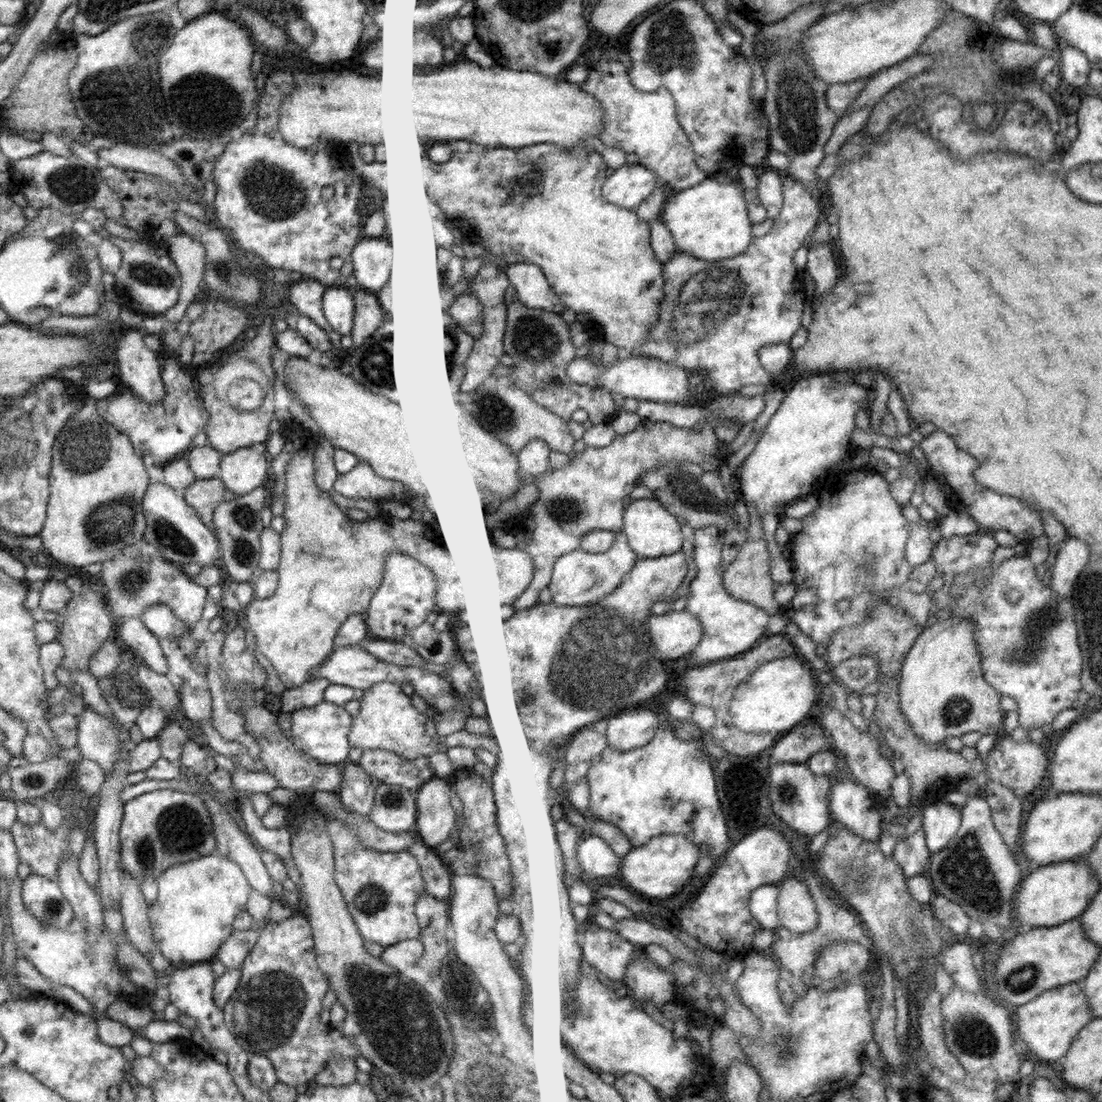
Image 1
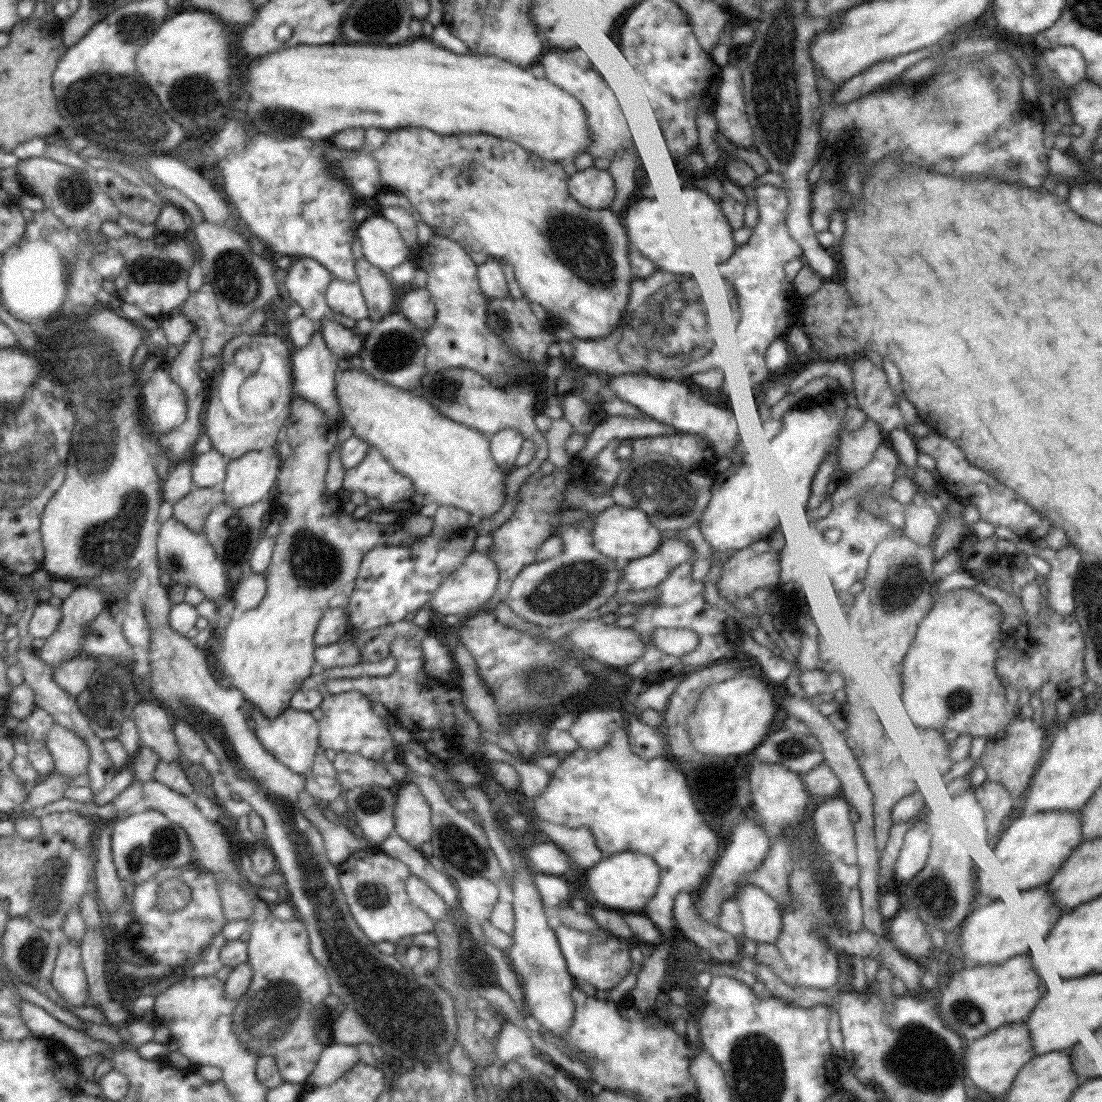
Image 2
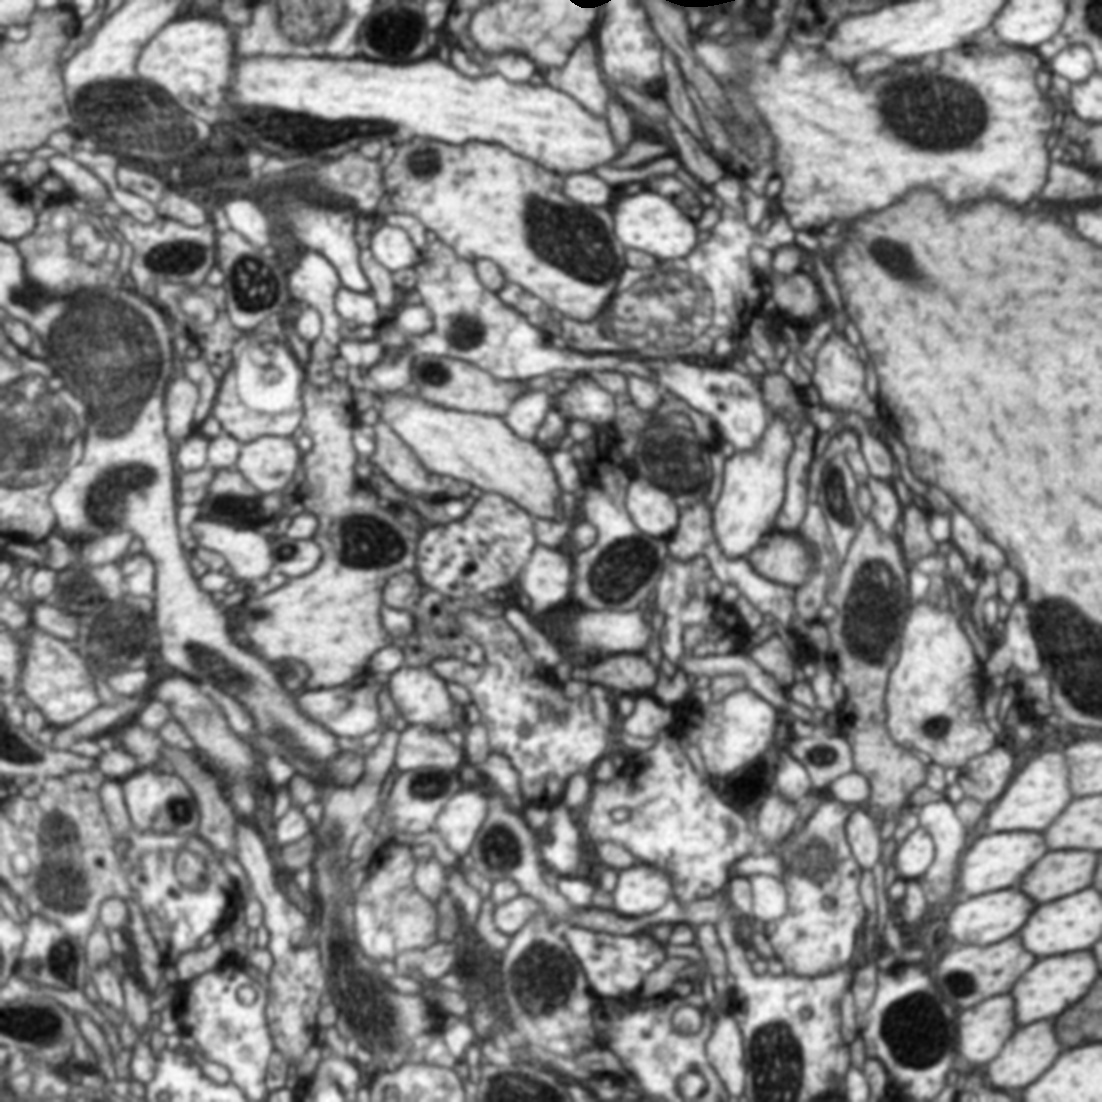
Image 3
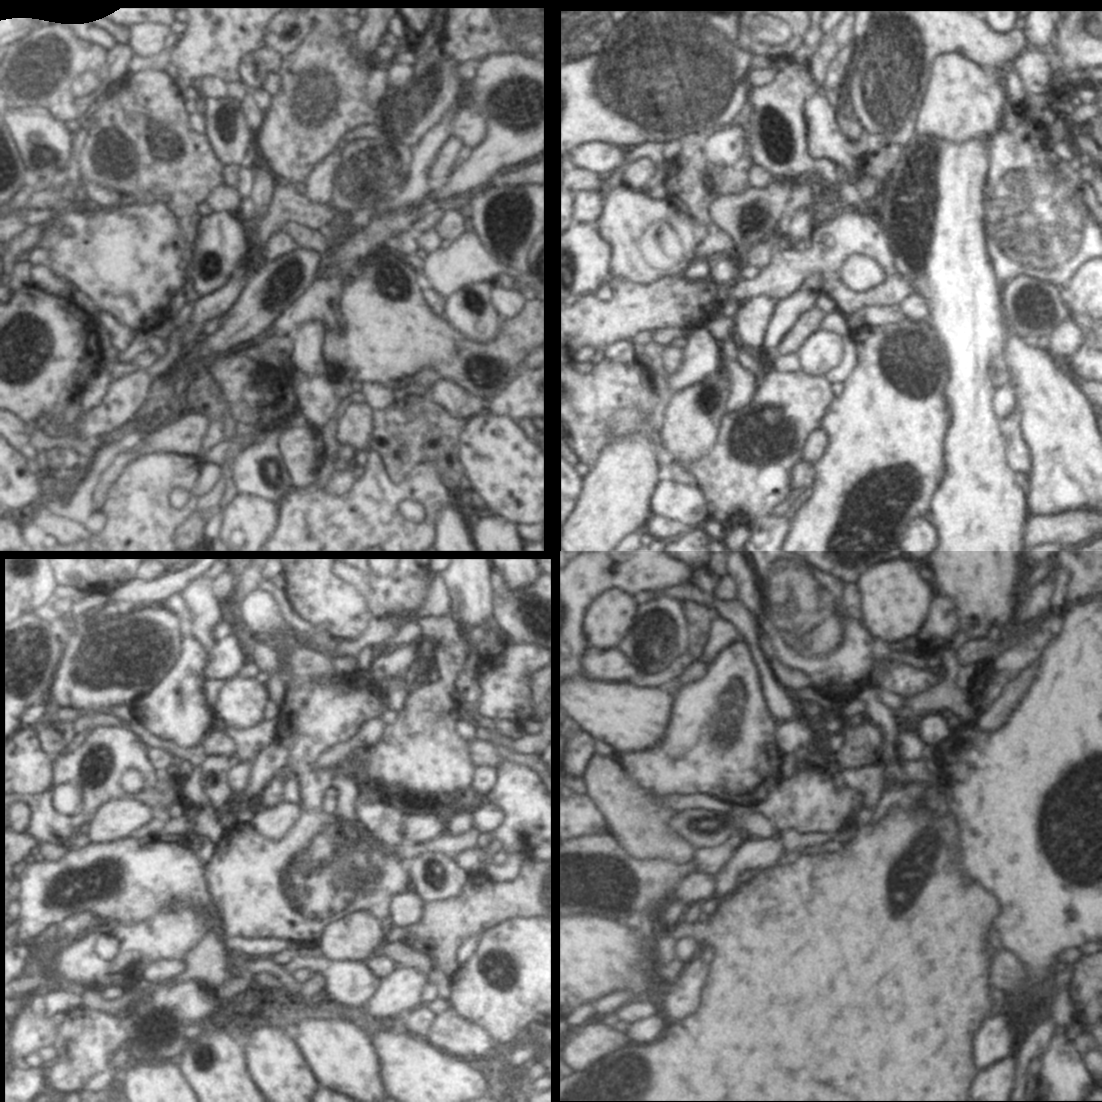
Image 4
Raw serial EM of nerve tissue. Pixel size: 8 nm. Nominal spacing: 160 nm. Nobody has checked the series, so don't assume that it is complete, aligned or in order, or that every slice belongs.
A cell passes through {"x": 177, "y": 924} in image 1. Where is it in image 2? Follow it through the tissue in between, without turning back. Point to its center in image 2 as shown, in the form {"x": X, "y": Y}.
{"x": 173, "y": 938}

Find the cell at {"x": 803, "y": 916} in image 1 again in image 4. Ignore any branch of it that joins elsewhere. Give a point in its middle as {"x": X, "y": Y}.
{"x": 273, "y": 822}

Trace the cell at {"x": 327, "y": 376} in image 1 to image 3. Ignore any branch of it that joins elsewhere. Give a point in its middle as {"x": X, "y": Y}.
{"x": 476, "y": 449}

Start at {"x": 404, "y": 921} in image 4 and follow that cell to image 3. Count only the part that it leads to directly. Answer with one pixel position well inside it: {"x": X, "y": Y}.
{"x": 851, "y": 788}

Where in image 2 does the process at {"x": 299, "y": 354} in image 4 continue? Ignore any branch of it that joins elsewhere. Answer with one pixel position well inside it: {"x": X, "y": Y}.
{"x": 293, "y": 738}

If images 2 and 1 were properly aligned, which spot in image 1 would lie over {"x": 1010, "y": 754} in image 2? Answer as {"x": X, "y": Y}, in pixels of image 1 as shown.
{"x": 1015, "y": 753}

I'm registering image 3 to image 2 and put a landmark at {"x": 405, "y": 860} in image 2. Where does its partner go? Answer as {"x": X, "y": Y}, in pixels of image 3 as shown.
{"x": 435, "y": 855}

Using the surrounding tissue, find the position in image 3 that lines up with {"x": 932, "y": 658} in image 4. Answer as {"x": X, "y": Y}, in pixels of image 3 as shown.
{"x": 708, "y": 210}

